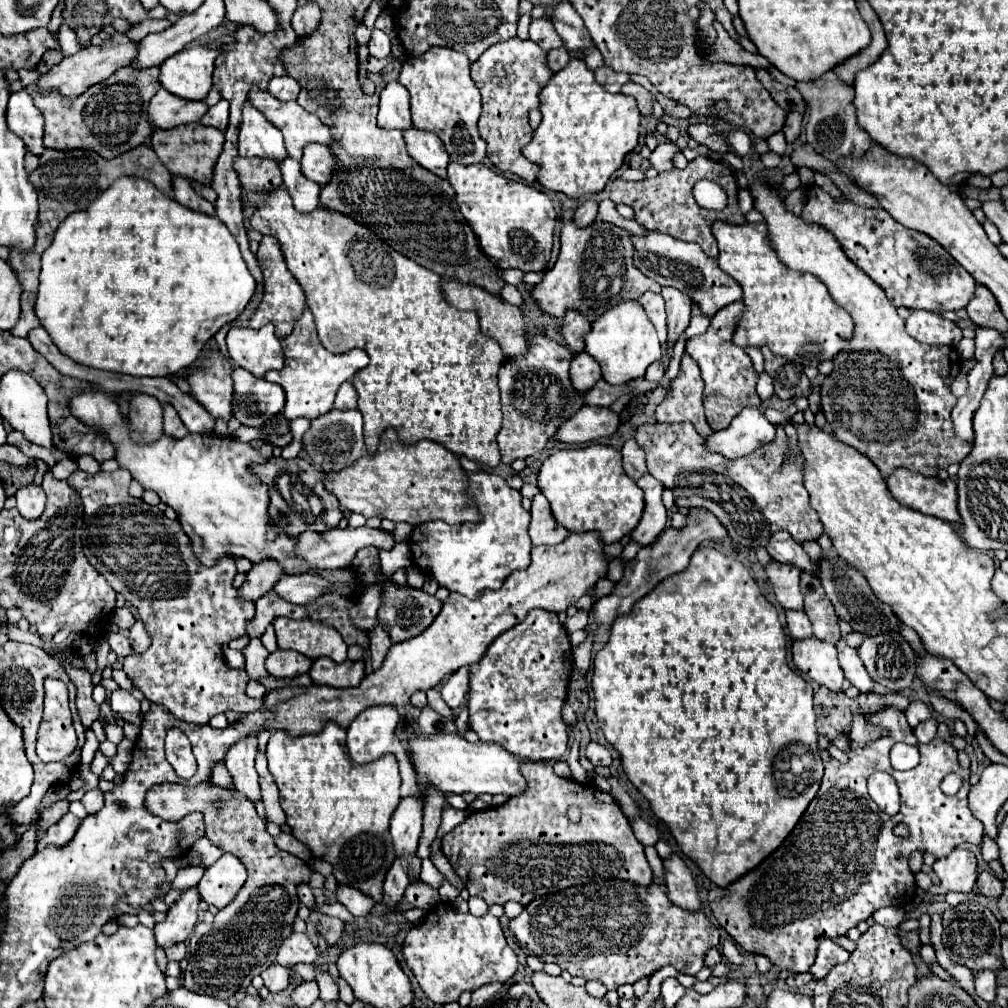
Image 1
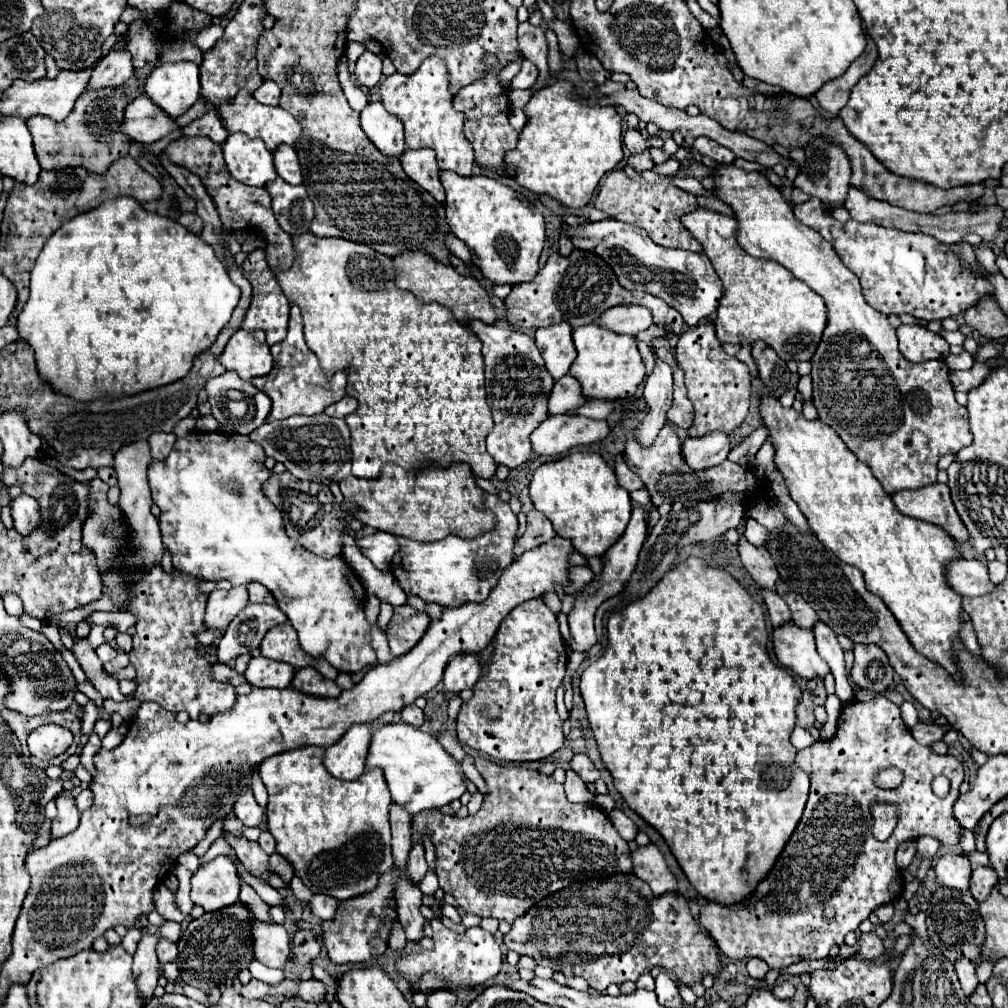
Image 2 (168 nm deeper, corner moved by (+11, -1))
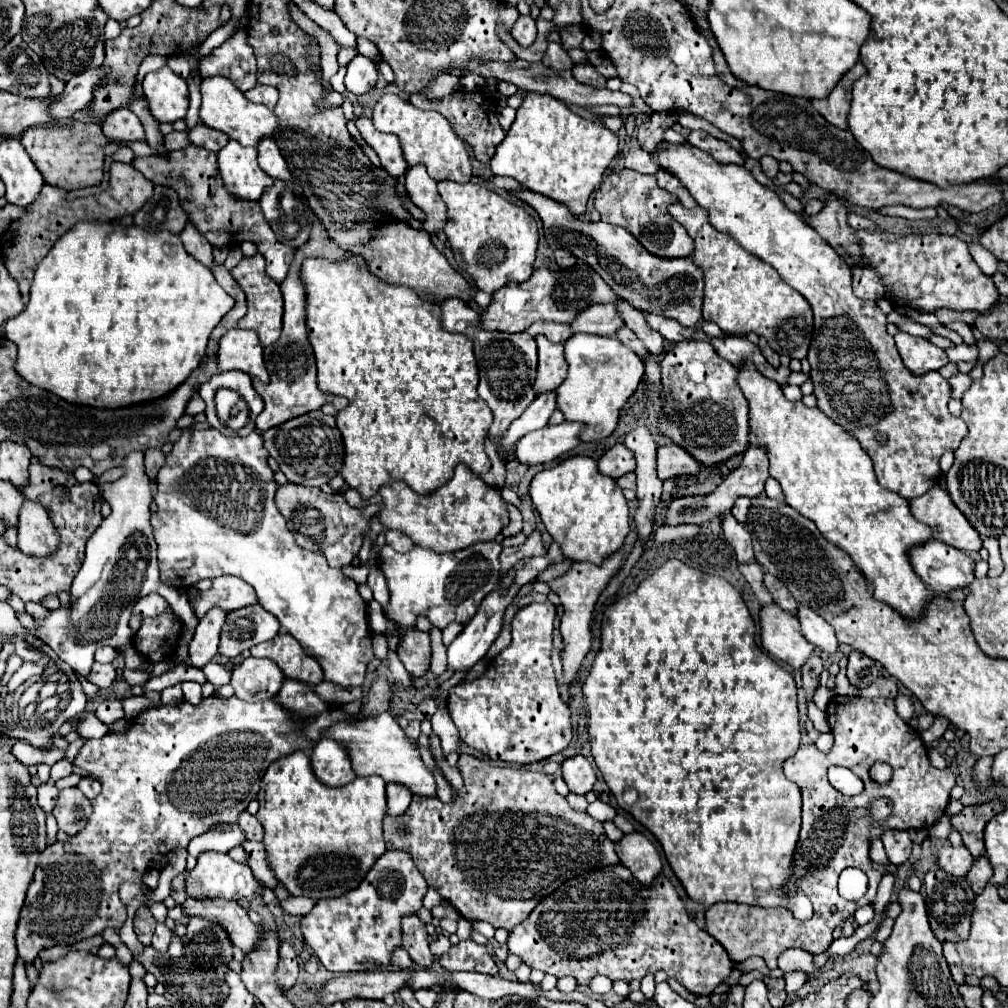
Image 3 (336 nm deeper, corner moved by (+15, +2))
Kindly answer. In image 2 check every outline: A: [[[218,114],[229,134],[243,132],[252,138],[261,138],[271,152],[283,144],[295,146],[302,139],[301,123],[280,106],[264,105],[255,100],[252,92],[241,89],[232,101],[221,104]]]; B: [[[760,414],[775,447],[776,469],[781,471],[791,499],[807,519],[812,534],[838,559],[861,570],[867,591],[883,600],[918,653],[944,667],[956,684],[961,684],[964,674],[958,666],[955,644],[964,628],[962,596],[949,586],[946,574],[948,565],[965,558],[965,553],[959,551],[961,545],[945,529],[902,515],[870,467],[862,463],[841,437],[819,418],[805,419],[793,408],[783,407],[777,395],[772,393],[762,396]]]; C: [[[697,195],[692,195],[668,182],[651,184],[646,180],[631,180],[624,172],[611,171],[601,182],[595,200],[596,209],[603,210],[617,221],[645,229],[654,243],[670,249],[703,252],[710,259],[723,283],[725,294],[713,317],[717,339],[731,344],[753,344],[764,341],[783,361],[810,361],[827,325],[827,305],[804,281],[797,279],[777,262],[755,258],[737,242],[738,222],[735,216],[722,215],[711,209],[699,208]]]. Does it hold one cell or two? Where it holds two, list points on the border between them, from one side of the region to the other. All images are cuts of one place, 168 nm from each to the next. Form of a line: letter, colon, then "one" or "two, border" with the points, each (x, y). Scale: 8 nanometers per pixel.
A: one
B: one
C: two, border (698, 208), (686, 213), (681, 218), (681, 221), (688, 232), (699, 243), (702, 251)

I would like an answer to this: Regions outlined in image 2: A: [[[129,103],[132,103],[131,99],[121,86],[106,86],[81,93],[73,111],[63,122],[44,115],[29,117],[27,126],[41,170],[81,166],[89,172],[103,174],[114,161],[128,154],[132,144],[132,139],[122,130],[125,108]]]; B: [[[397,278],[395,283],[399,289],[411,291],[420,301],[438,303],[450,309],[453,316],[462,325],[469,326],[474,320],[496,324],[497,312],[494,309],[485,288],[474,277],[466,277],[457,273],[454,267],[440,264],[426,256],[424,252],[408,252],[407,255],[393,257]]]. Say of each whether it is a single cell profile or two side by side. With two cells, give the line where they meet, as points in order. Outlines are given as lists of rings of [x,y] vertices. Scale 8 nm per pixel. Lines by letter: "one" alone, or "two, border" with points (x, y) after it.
A: one
B: one

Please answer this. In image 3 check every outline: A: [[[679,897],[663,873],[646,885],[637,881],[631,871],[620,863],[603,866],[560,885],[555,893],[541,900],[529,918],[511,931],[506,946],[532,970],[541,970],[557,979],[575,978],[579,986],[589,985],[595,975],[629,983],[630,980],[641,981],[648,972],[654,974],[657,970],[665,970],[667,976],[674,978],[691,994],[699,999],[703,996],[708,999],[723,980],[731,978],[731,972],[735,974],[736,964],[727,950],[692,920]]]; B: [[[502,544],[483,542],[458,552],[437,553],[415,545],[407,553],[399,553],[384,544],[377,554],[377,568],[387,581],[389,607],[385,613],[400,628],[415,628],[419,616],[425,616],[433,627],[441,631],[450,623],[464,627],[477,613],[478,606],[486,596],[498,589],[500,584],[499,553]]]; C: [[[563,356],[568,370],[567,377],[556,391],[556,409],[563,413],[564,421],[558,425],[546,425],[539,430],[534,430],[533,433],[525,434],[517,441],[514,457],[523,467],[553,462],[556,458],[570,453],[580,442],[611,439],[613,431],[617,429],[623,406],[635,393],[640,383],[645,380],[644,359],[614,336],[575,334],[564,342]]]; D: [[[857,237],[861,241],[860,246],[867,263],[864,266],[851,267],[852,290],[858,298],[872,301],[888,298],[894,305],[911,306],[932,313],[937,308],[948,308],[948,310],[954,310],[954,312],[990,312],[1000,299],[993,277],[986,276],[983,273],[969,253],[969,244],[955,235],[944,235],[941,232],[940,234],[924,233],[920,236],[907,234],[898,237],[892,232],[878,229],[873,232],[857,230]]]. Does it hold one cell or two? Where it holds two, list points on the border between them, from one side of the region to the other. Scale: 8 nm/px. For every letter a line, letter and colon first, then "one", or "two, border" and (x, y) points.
A: one
B: one
C: two, border (564, 421), (578, 421), (583, 425), (579, 431), (580, 441)
D: one

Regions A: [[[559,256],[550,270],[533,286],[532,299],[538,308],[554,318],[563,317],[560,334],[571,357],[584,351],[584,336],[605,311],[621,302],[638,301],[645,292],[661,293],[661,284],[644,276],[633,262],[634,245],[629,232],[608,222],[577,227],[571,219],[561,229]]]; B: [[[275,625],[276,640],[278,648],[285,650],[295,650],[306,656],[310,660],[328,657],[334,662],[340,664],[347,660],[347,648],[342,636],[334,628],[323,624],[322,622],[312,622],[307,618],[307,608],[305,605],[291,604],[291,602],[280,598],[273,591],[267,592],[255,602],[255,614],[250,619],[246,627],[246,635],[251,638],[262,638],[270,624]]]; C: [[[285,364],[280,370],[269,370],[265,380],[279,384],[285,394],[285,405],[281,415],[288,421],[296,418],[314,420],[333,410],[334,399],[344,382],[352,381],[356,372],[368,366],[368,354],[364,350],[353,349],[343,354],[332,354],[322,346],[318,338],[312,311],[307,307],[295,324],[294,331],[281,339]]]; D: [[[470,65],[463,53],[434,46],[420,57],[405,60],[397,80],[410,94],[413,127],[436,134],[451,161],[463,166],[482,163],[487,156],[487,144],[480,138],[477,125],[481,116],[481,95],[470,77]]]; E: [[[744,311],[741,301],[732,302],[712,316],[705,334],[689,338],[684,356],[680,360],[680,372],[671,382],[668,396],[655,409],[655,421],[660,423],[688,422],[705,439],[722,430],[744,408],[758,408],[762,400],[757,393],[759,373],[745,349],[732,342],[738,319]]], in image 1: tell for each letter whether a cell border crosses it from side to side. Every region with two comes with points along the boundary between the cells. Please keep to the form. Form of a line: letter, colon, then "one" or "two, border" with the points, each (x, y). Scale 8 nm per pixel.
A: two, border (562, 316), (571, 309), (579, 311), (591, 322)
B: two, border (306, 617), (292, 619), (279, 616), (274, 623)
C: one
D: one
E: two, border (685, 352), (698, 366), (703, 382), (702, 404), (704, 416), (713, 431)

